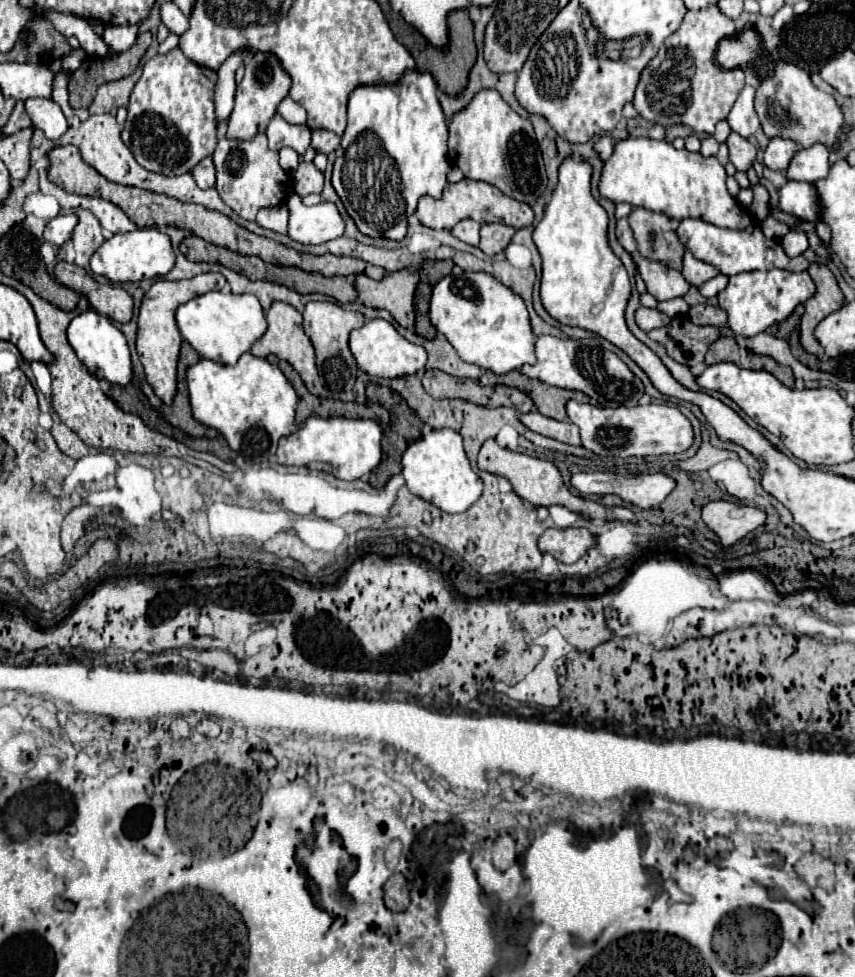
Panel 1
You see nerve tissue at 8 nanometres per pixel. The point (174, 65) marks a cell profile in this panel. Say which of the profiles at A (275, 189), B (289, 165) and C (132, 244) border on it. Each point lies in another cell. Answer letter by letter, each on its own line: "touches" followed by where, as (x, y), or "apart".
A: touches (216, 144)
B: apart
C: apart

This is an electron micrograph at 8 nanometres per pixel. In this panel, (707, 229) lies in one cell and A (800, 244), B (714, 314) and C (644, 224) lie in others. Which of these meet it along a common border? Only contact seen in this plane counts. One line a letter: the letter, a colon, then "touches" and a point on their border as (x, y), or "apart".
A: touches (787, 253)
B: apart
C: touches (678, 236)

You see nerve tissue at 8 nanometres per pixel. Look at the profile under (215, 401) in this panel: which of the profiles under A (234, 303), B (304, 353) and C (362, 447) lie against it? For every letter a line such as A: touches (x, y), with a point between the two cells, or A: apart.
A: touches (224, 364)
B: touches (257, 356)
C: touches (283, 437)

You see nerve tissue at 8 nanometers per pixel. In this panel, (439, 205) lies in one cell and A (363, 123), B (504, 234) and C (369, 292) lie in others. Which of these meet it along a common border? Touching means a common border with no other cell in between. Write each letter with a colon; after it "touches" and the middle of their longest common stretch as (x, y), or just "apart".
A: touches (431, 196)
B: touches (500, 222)
C: apart

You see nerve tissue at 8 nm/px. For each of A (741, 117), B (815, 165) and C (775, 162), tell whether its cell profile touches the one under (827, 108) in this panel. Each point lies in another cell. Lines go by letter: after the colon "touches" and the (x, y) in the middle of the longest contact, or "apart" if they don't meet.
A: touches (755, 109)
B: touches (814, 144)
C: touches (787, 138)

